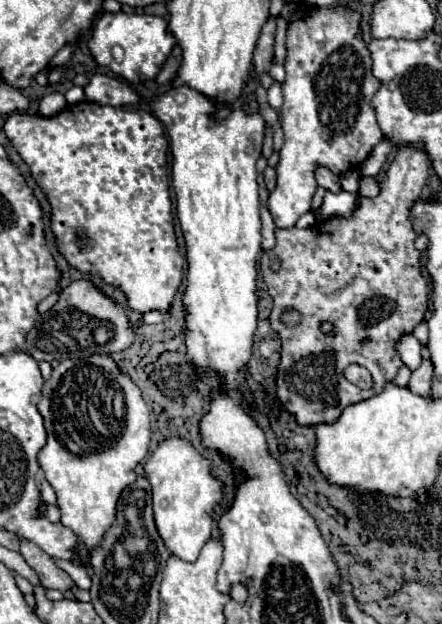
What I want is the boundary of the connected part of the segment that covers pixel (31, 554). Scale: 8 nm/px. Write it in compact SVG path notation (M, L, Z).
M21 539L21 555L25 557L27 565L31 569L35 569L43 589L57 589L57 591L65 593L65 591L71 591L75 587L73 579L63 569L57 567L53 557L49 557L43 549L33 545L31 541Z

